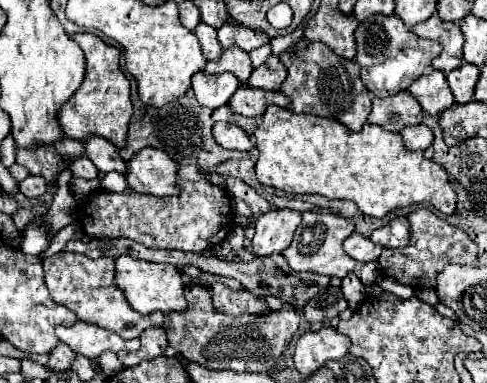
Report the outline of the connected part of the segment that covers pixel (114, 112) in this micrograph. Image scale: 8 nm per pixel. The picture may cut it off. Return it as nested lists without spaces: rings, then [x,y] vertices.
[[[78,33],[74,35],[74,41],[86,55],[86,77],[80,91],[76,91],[76,95],[72,95],[60,109],[60,127],[70,139],[86,141],[88,137],[98,135],[114,143],[118,149],[124,149],[134,109],[130,101],[130,81],[120,71],[120,51],[92,33]]]

